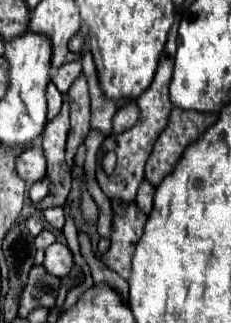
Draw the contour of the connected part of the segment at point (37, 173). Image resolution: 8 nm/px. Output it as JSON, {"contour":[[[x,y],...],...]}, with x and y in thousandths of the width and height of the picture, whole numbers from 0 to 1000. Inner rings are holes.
{"contour":[[[169,449],[108,461],[74,486],[74,542],[117,560],[117,567],[160,567],[186,560],[203,542],[203,498],[186,480],[186,461]]]}

